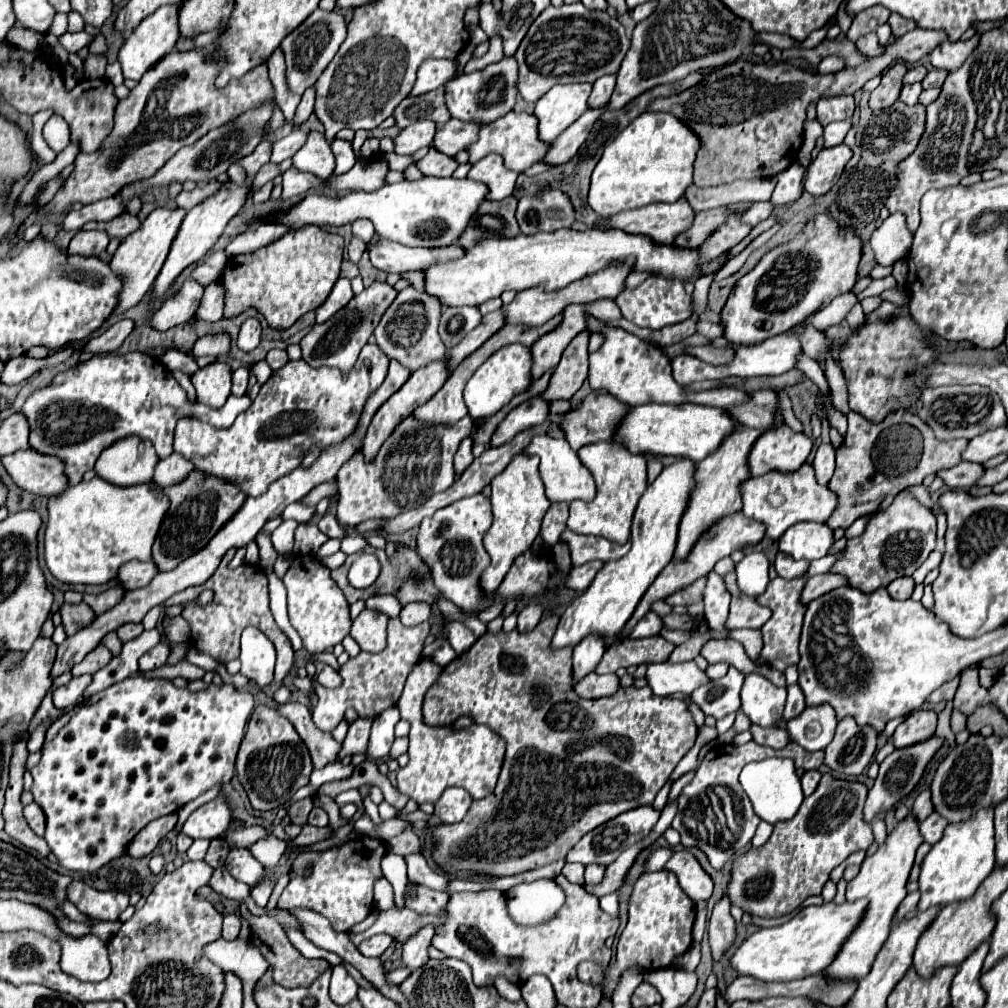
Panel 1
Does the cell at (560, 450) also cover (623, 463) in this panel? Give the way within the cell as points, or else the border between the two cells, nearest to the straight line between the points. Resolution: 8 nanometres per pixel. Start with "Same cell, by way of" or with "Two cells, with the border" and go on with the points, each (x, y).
Two cells, with the border (569, 503), (573, 501), (592, 502), (596, 497), (594, 479), (590, 471), (580, 462), (577, 451)

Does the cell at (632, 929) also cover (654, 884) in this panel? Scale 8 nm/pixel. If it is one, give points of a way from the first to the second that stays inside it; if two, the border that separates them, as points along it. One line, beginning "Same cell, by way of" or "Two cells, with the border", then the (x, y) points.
Same cell, by way of (642, 922)

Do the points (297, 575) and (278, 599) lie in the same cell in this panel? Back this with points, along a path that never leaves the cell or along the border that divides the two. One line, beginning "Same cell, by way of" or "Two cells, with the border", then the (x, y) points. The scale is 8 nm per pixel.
Two cells, with the border (283, 578), (287, 588), (288, 618), (290, 624), (300, 635), (303, 647)

